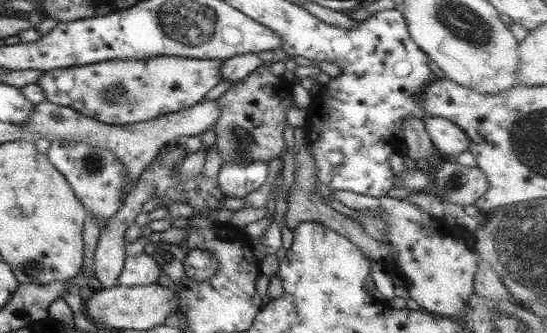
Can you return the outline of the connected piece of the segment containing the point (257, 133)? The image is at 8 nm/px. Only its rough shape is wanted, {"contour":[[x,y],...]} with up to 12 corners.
{"contour":[[260,64],[218,98],[224,162],[282,155],[292,82]]}

